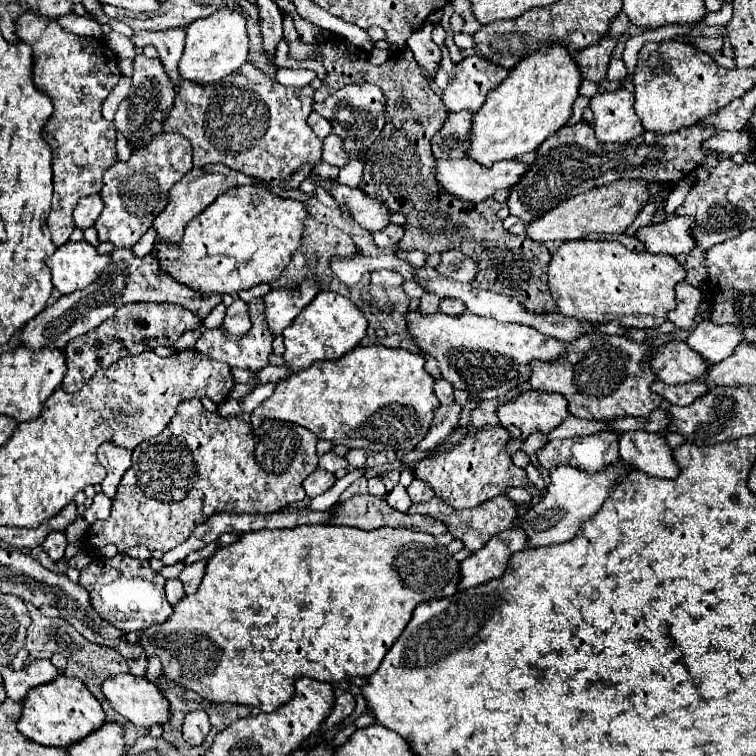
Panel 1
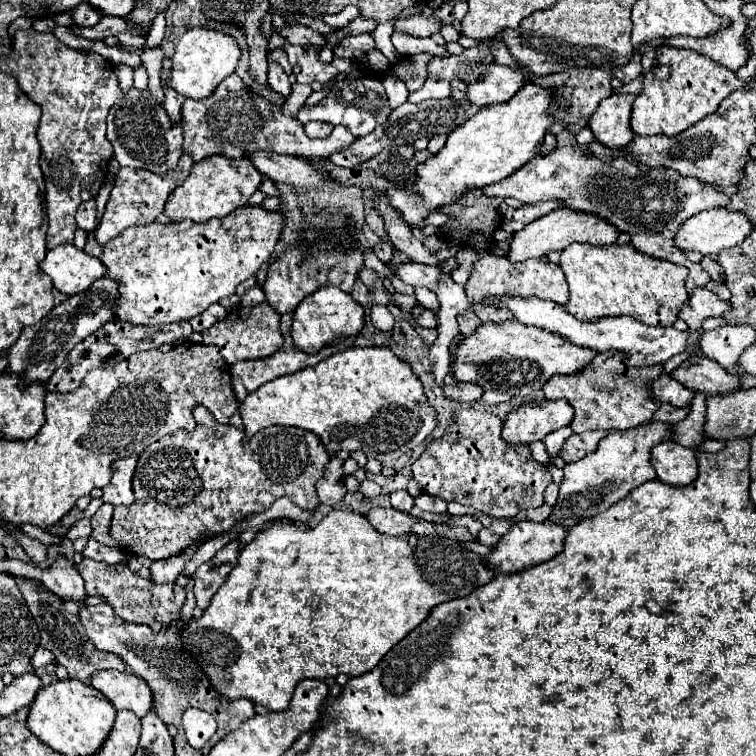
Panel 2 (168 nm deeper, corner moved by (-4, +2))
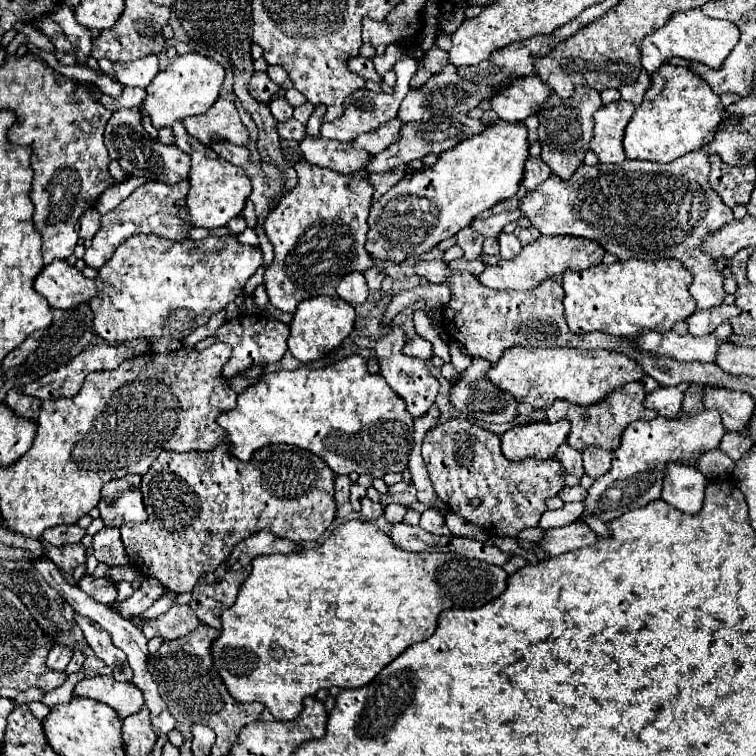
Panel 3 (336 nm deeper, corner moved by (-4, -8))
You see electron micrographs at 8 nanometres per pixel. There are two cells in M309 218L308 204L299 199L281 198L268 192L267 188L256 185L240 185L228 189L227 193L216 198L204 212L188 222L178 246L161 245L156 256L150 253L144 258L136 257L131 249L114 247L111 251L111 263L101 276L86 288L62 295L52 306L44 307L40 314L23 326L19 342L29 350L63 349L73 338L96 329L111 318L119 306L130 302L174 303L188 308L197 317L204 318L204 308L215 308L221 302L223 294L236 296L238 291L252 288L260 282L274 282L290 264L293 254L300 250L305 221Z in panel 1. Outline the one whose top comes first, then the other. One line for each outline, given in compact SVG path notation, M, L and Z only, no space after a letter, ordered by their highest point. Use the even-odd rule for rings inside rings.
M236 186L228 189L204 212L190 220L178 246L161 245L156 255L161 271L181 285L191 286L201 293L217 293L236 296L241 290L257 284L274 282L290 264L293 254L300 250L305 221L310 218L308 204L299 199L281 198L260 186Z
M114 247L111 251L111 263L101 276L86 288L62 295L52 306L44 307L40 314L23 326L19 342L29 350L63 349L73 338L96 329L111 318L119 306L130 302L174 303L188 308L197 317L204 318L204 308L215 308L221 302L221 297L217 293L201 293L201 290L177 283L174 278L161 271L157 257L151 253L138 258L131 249Z

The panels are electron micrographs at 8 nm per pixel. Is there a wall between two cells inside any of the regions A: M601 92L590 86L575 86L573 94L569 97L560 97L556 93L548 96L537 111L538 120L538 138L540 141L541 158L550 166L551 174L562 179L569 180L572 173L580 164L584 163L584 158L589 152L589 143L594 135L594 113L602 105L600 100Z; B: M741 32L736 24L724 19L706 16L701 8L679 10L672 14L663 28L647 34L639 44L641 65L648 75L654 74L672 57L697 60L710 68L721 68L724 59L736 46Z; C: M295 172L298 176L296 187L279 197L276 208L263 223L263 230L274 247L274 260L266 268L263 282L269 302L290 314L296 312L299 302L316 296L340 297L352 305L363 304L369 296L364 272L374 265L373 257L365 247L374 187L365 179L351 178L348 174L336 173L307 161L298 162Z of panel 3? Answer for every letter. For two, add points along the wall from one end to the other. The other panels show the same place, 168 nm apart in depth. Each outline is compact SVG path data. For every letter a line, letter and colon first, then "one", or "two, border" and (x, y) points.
A: one
B: one
C: two, border (363, 273), (357, 270), (348, 273), (335, 288), (338, 296)

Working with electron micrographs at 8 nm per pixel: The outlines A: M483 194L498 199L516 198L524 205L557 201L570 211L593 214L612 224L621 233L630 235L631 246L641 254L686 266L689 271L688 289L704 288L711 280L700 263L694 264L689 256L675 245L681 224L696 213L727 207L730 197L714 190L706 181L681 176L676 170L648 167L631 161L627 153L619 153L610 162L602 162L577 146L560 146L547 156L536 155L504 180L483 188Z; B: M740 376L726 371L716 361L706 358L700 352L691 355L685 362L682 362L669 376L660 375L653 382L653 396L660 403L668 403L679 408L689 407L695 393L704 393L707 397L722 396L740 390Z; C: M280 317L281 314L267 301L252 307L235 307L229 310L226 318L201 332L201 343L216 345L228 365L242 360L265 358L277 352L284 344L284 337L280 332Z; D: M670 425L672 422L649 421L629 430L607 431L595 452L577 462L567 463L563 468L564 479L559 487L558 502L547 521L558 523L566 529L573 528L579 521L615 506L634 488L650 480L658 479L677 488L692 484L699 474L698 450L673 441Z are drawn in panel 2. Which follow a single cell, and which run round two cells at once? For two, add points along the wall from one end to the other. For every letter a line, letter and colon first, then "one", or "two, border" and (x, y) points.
A: one
B: two, border (669, 376), (674, 377), (694, 393)
C: one
D: two, border (672, 441), (661, 441), (650, 451), (650, 462), (657, 478)

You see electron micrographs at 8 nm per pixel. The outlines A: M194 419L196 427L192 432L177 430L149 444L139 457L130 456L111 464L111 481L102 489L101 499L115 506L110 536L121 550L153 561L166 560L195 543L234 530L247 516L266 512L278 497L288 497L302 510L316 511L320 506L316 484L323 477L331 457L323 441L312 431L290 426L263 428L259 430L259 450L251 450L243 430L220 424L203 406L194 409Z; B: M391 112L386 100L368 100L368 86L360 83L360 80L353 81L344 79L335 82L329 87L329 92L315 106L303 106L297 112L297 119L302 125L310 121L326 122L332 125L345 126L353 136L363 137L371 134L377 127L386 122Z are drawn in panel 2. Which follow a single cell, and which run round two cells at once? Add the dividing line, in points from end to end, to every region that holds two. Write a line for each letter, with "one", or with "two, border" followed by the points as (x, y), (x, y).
A: two, border (137, 457), (131, 481), (134, 501), (128, 505), (120, 504), (115, 506)
B: one

